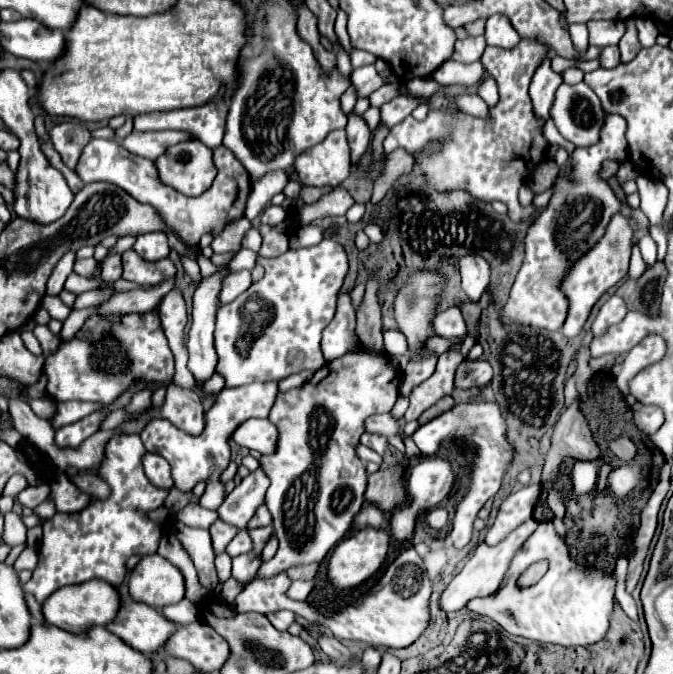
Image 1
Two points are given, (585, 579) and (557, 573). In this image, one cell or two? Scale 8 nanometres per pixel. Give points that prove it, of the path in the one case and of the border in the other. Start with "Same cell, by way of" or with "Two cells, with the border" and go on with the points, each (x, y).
Same cell, by way of (571, 578)

